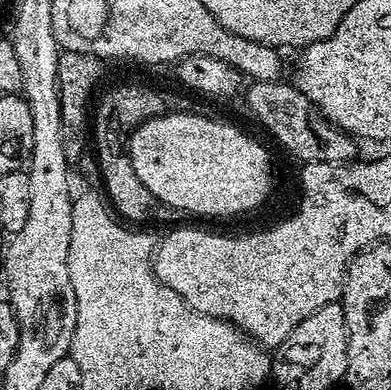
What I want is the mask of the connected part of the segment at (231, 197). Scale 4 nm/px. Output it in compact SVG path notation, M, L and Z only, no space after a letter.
M168 110L163 116L153 116L150 120L143 120L141 124L135 125L131 132L132 137L128 140L126 155L134 166L134 174L138 174L142 186L146 186L146 190L150 190L154 198L158 198L161 204L167 207L175 208L177 213L193 212L196 216L236 216L239 212L252 212L267 198L268 191L272 188L272 164L268 161L267 150L254 137L247 136L242 129L235 128L234 125L227 124L224 120L211 120L208 116L195 116L192 112Z

